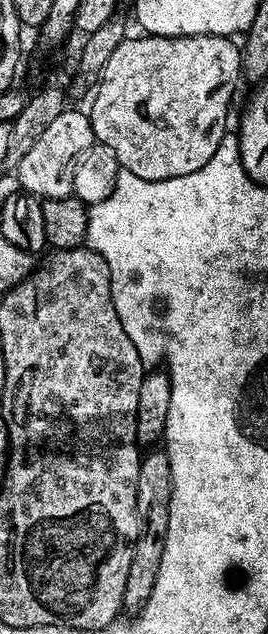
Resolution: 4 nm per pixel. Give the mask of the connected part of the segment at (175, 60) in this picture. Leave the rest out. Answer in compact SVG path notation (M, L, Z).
M148 34L138 35L138 40L127 38L107 58L107 66L101 71L96 81L97 93L93 96L93 109L88 109L87 115L96 143L111 146L115 150L120 167L131 174L139 174L144 180L166 180L167 178L179 178L183 174L191 174L199 170L199 166L207 166L207 161L215 150L219 150L219 142L227 134L225 123L229 120L229 107L233 104L233 91L237 88L237 79L242 79L241 50L228 36L150 36Z

